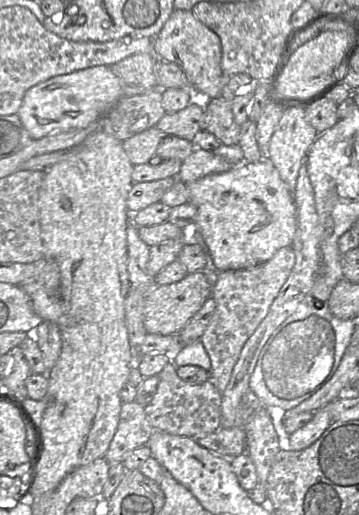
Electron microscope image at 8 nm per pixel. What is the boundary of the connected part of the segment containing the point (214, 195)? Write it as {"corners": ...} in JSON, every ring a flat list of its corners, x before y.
{"corners":[[268,158,243,162,227,172,210,174,185,184,190,192,189,203,197,209,194,227,187,233,195,231,199,235,200,243,212,258,217,272,256,266,271,259,279,249,291,246,297,229,293,193]]}

